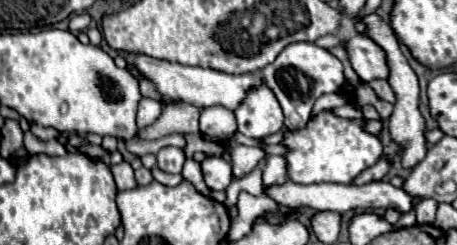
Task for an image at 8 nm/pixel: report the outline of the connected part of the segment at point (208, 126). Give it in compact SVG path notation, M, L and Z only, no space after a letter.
M210 106L200 112L200 130L208 136L228 140L236 132L234 112L224 106Z

